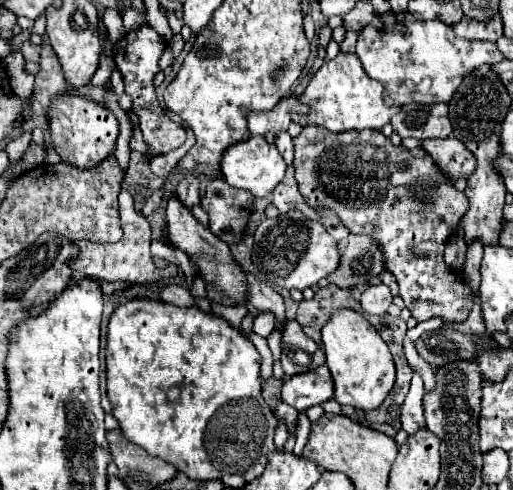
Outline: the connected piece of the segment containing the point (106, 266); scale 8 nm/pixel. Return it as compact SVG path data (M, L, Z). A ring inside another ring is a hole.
M120 191L120 227L122 237L118 243L92 243L86 239L76 241L74 245L80 249L78 257L70 263L72 273L76 277L90 277L90 279L104 279L104 281L128 281L128 283L158 283L176 277L178 267L168 265L166 269L158 269L150 255L150 225L144 215L134 211L134 199L128 191Z

